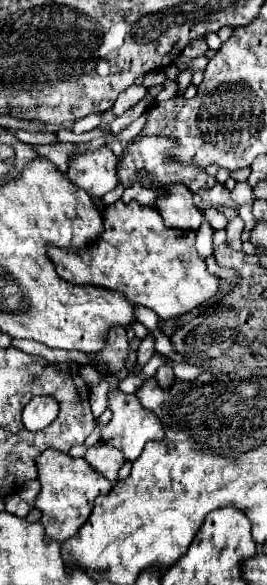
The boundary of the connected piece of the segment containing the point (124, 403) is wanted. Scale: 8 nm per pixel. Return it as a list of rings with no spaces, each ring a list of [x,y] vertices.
[[[111,390],[109,394],[109,408],[113,412],[113,418],[111,422],[103,428],[101,432],[101,440],[109,446],[115,446],[117,450],[121,450],[125,454],[127,460],[137,460],[145,448],[147,442],[151,440],[163,440],[165,432],[163,432],[163,424],[161,420],[155,416],[155,414],[149,414],[141,402],[137,400],[135,394],[125,394],[121,390]]]

